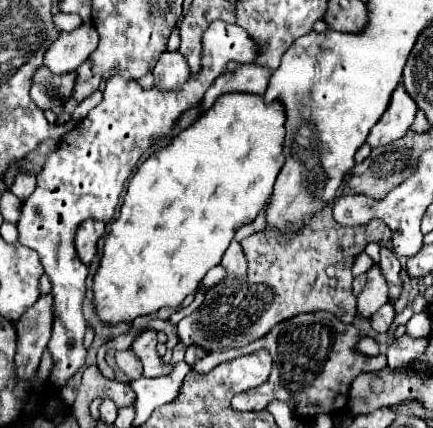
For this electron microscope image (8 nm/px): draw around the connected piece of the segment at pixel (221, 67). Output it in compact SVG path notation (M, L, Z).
M214 21L202 35L202 69L198 75L190 75L188 81L174 91L158 91L158 87L142 89L136 79L124 79L120 75L114 75L106 81L106 87L102 91L104 99L100 105L96 105L74 129L70 129L58 143L58 151L52 151L46 155L42 171L36 175L36 189L32 195L22 203L20 209L20 221L18 221L18 243L24 247L30 247L38 253L40 263L44 267L44 273L48 275L52 283L52 299L54 299L54 323L52 323L52 337L48 341L48 351L54 359L54 367L50 371L50 383L58 389L64 389L68 379L74 377L74 373L84 365L86 361L86 349L82 345L84 339L84 317L82 317L82 299L86 291L86 265L78 259L74 251L74 231L76 227L86 219L96 219L108 223L114 217L122 185L132 175L132 169L142 159L142 155L150 153L152 147L158 145L158 139L168 137L174 123L180 119L180 115L194 105L202 101L202 95L212 85L212 81L226 73L226 67L230 61L236 63L254 63L254 55L258 55L258 49L254 47L254 41L246 35L246 31L234 23Z

